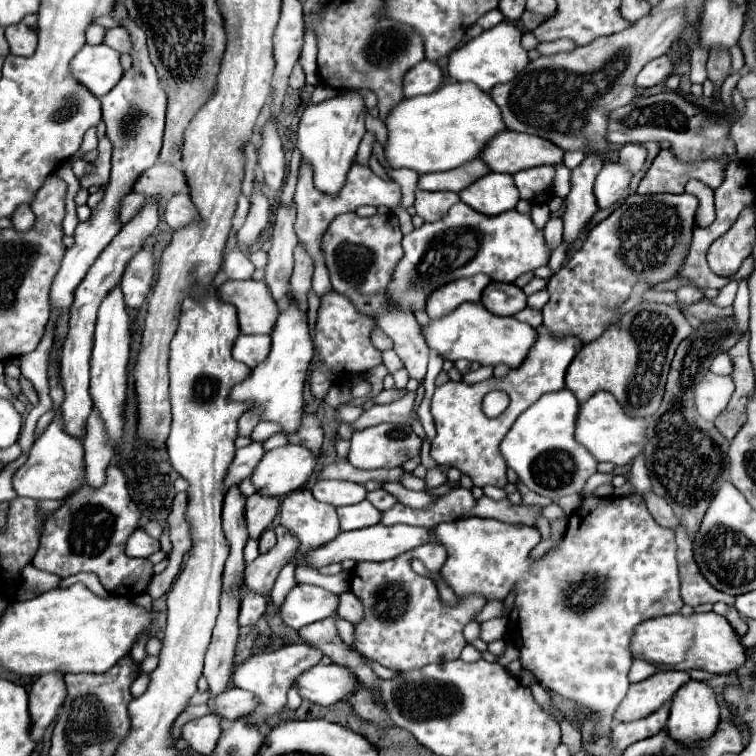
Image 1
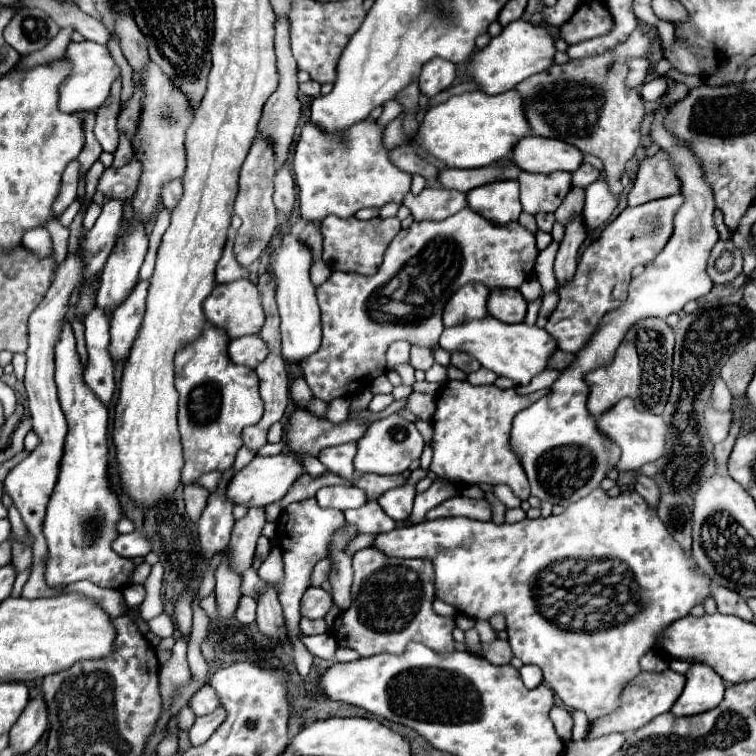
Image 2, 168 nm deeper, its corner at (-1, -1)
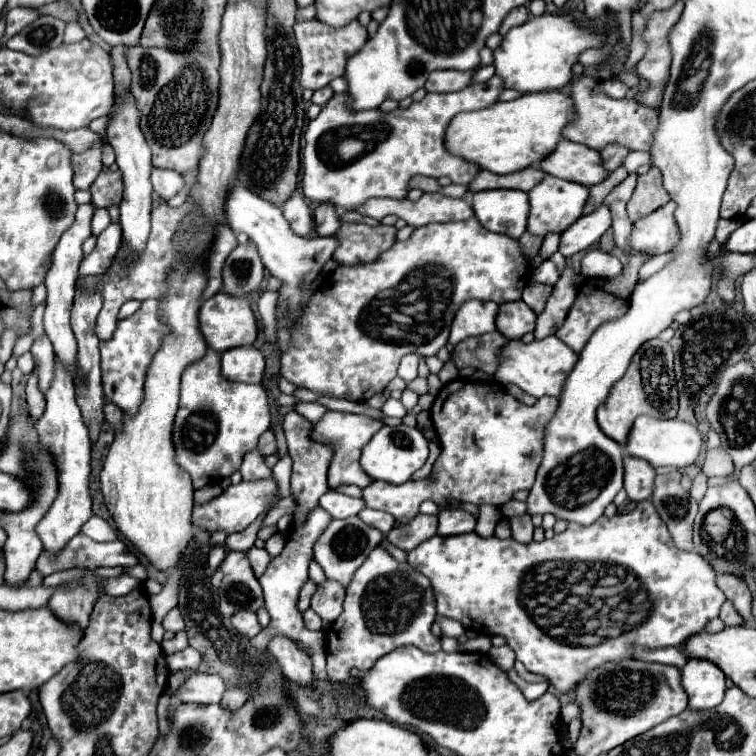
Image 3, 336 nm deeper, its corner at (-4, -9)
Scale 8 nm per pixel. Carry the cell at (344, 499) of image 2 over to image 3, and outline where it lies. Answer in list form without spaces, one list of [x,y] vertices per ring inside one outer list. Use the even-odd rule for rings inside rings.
[[[328,490],[322,498],[320,498],[320,506],[332,516],[332,518],[348,518],[358,514],[366,504],[362,498],[352,498],[352,496],[344,496],[340,492]]]

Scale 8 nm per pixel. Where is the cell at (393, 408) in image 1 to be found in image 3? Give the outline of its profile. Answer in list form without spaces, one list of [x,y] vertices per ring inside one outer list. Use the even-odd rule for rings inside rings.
[[[288,412],[282,426],[284,426],[286,442],[288,442],[288,452],[290,452],[290,458],[292,458],[290,490],[292,490],[294,500],[298,502],[298,510],[294,512],[294,520],[302,522],[302,518],[306,518],[310,508],[318,506],[320,496],[330,490],[328,488],[328,466],[330,466],[330,460],[334,456],[334,450],[330,448],[330,444],[316,442],[316,440],[310,438],[310,432],[312,432],[314,424],[308,422],[304,416],[300,416],[298,412]]]

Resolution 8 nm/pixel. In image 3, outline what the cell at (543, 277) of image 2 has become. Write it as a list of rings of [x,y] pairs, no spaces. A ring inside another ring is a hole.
[[[552,260],[542,262],[542,264],[534,270],[532,280],[540,282],[540,284],[554,284],[554,282],[558,280],[558,266],[556,266]]]

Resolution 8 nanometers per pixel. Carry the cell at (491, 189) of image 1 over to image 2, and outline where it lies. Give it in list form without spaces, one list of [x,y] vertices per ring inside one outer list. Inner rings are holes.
[[[503,180],[495,184],[477,186],[475,190],[467,192],[467,202],[471,210],[475,210],[493,224],[515,222],[521,214],[519,182]]]

